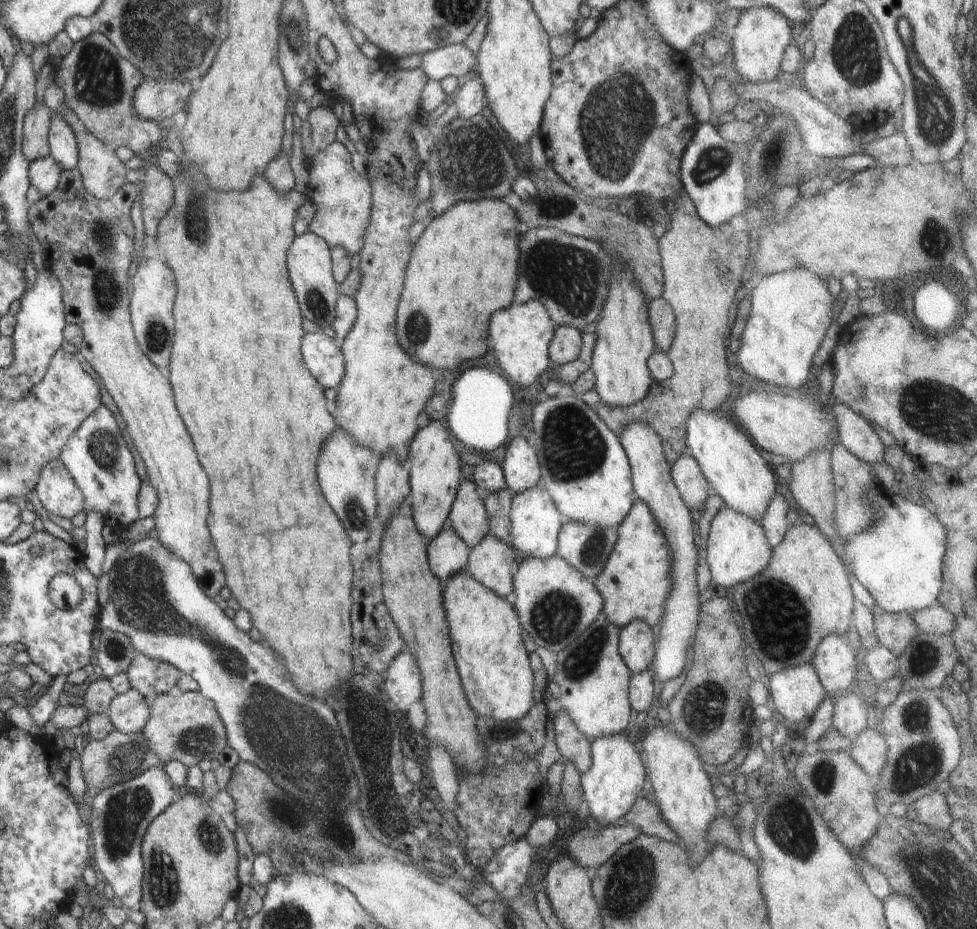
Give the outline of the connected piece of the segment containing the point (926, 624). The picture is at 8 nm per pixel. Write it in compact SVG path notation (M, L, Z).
M938 604L919 609L911 616L918 630L928 635L950 635L955 626L953 614Z

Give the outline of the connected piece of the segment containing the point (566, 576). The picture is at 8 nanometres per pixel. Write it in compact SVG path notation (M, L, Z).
M556 555L545 560L521 558L513 577L513 590L516 595L514 608L522 628L532 636L536 646L554 654L571 644L603 611L602 596L593 584Z

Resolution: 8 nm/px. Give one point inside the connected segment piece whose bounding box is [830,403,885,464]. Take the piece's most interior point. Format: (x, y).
(855, 433)

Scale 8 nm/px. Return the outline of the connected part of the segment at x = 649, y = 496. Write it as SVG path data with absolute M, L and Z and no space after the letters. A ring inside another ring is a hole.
M635 421L624 428L618 438L629 461L634 495L649 509L671 551L673 584L670 595L665 601L664 613L661 615L660 638L654 645L653 663L650 667L654 680L663 684L677 678L683 672L688 648L692 639L695 638L701 614L696 572L699 550L694 538L694 516L684 505L672 481L671 466L665 460L660 438L653 427L641 421Z

